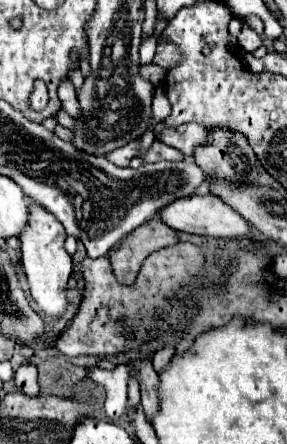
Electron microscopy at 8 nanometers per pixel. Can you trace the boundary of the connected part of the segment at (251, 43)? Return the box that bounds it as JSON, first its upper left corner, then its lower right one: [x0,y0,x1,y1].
[238,18,262,52]

